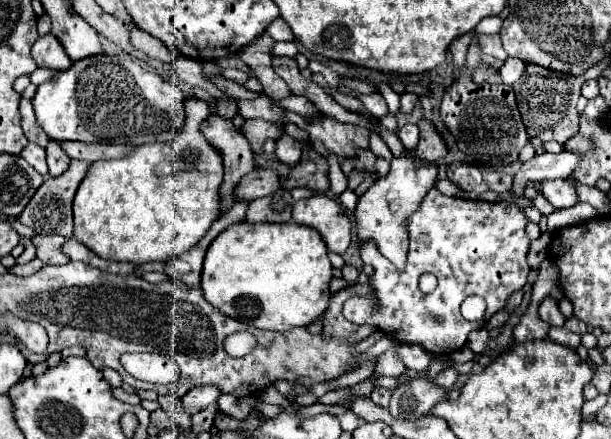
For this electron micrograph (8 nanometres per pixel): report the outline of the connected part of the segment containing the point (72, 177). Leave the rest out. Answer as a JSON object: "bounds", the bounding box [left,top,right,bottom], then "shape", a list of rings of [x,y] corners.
{"bounds":[19,160,89,236],"shape":[[[71,160],[69,170],[59,176],[59,178],[51,178],[47,176],[45,182],[41,184],[41,188],[35,192],[35,196],[31,198],[31,202],[27,204],[27,208],[23,210],[23,214],[19,216],[21,224],[33,228],[37,234],[61,234],[61,236],[73,236],[73,212],[71,212],[71,202],[73,196],[79,188],[79,182],[85,178],[89,164],[83,160]]]}

